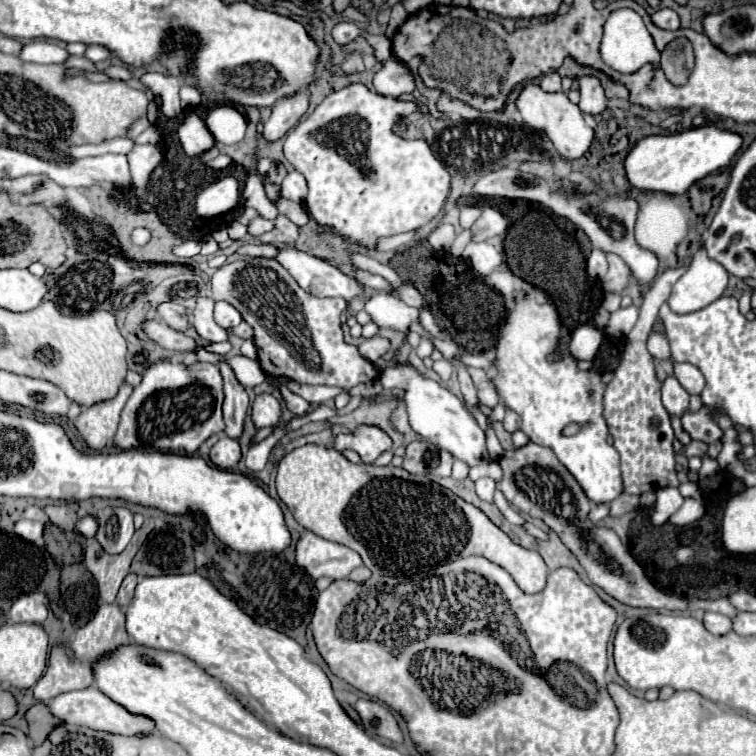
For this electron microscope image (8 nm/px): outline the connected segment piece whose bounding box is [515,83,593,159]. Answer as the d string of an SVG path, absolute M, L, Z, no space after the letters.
M527 83L527 85L523 85L519 97L515 99L515 105L523 113L523 123L529 125L531 129L545 133L563 157L579 159L589 149L589 145L593 141L593 129L587 127L581 109L577 105L573 105L563 91L547 93L539 85Z

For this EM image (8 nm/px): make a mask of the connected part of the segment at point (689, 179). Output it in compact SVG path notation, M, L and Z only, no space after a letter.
M713 125L693 127L673 135L649 135L637 141L625 159L627 181L639 191L661 191L669 195L685 193L695 181L711 171L727 167L741 147L741 135L717 129Z

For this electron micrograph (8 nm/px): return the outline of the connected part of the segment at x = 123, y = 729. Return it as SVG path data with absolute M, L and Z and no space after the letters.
M97 687L61 693L55 699L51 699L49 709L55 717L59 717L65 723L73 723L73 725L81 725L81 727L89 727L89 729L97 729L97 731L107 731L107 733L115 733L115 735L135 735L135 737L141 737L147 733L157 733L155 721L151 721L151 717L135 717L135 713L127 713L127 709L123 709L123 705L115 705L115 701L111 701L105 693L99 693Z

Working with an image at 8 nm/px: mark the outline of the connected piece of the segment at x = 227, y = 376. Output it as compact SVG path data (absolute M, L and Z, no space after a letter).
M219 361L217 367L219 367L219 371L223 375L223 383L225 383L225 403L223 403L223 419L227 425L225 433L231 439L239 439L243 433L245 417L247 417L249 397L247 397L243 385L237 381L233 369L225 361Z

